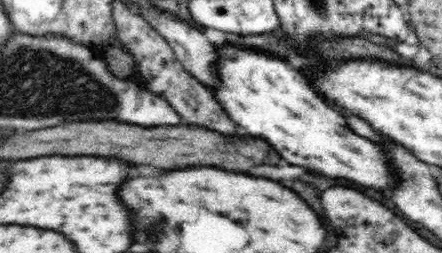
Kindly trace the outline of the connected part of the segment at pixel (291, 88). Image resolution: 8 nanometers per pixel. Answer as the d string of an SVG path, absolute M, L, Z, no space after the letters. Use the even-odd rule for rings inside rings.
M229 41L215 46L217 46L218 57L215 68L221 83L211 91L242 132L265 140L287 163L307 167L311 172L315 171L323 177L349 179L357 185L375 191L387 191L397 187L399 177L397 173L393 173L395 169L387 165L387 155L381 144L355 134L349 128L348 117L343 116L339 109L333 108L325 99L319 97L315 89L311 89L311 85L307 85L307 81L303 81L303 77L295 73L293 67L287 67L287 63L283 63L273 55L263 55L263 53L259 55L255 51L233 47L233 43Z

